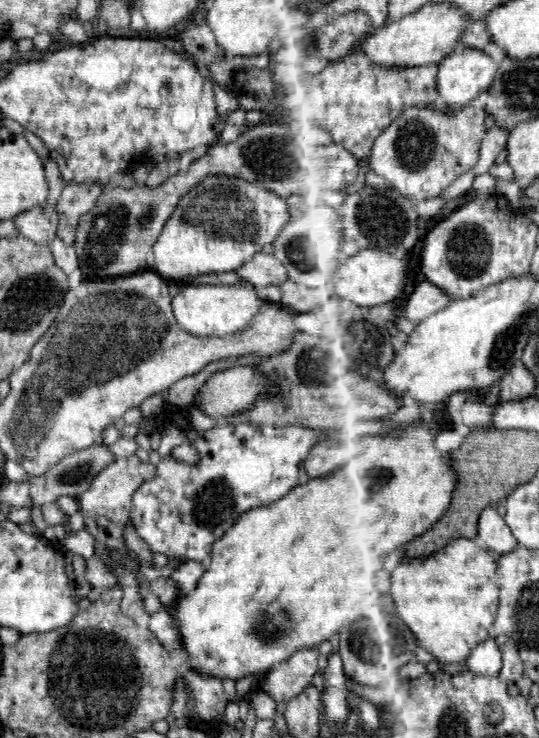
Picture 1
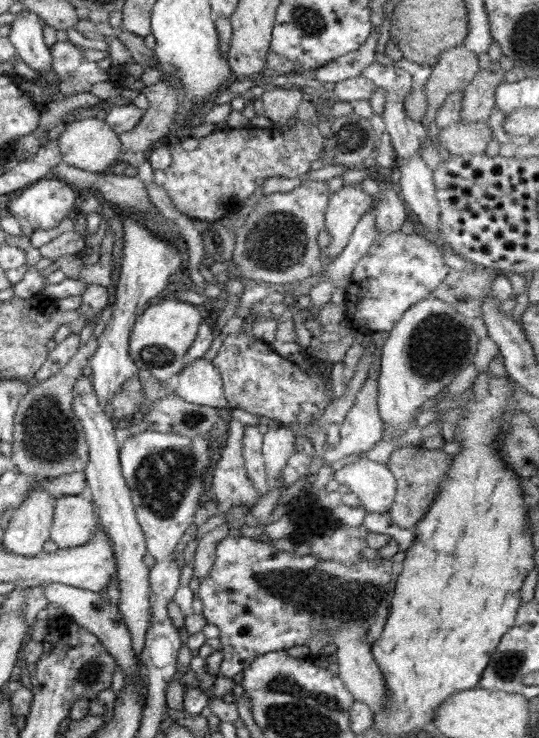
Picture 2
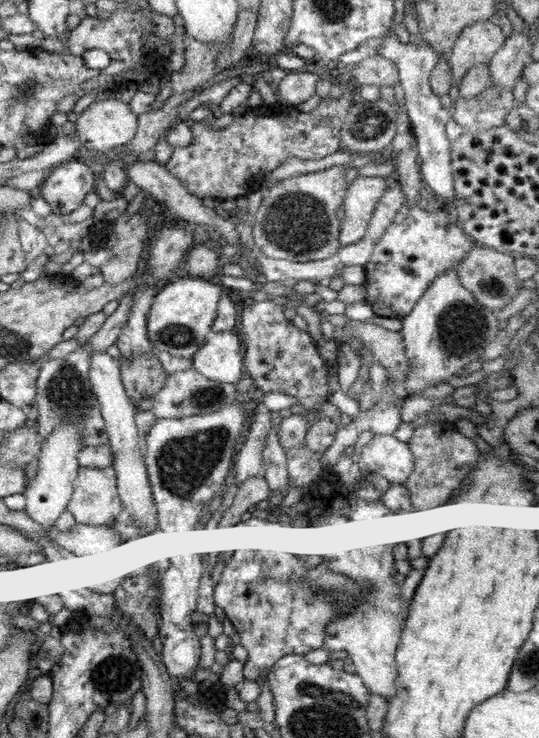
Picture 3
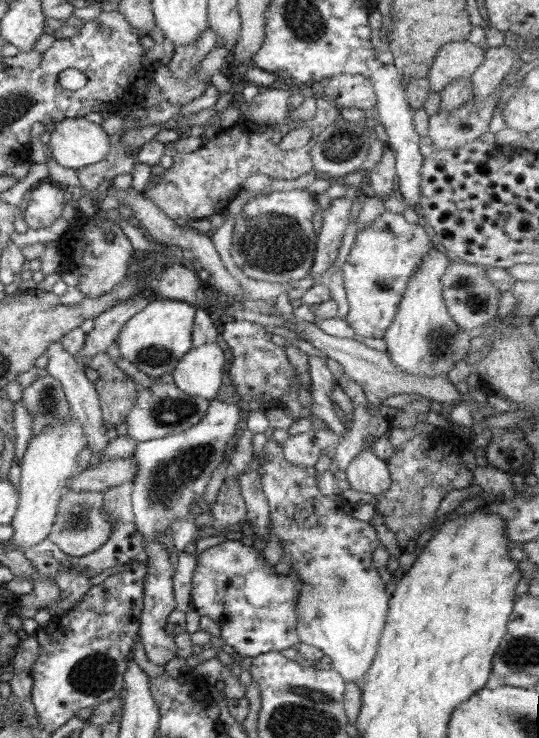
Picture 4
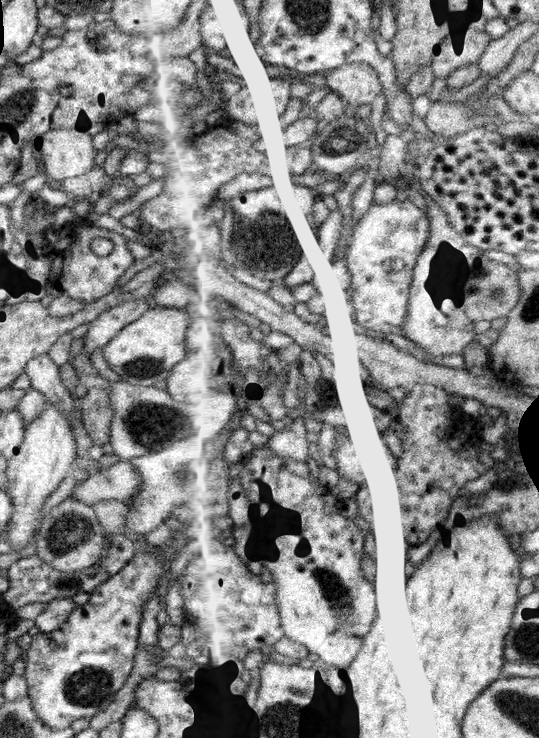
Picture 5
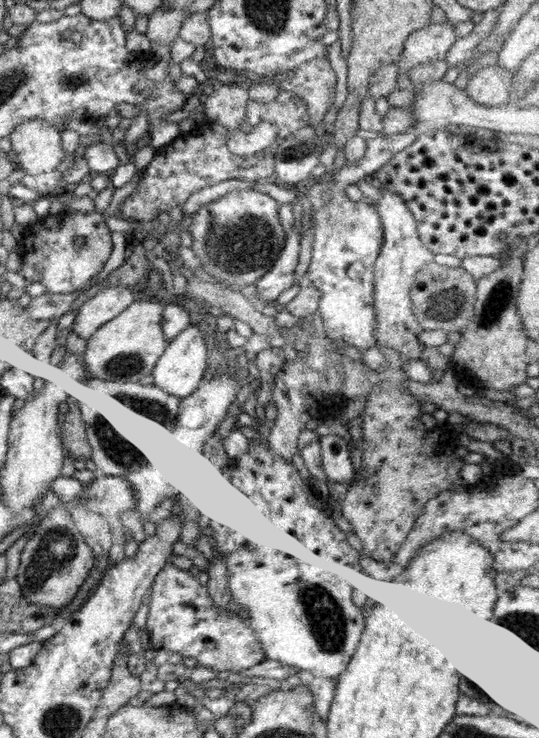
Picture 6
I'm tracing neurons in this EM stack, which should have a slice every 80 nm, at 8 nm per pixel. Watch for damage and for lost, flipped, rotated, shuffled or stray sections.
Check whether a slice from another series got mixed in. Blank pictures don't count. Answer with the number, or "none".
1

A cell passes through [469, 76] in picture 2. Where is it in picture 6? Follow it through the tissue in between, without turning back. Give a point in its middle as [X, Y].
[433, 42]

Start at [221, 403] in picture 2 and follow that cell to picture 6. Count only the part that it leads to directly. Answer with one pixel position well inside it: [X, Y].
[180, 371]

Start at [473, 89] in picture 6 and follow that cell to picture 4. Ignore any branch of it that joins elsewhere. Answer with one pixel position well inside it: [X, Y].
[526, 111]

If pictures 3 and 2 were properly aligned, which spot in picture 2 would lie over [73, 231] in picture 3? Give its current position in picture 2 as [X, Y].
[50, 248]

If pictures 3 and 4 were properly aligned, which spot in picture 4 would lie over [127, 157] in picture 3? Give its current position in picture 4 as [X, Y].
[104, 176]

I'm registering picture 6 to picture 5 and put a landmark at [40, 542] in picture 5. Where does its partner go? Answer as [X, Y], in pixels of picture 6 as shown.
[21, 564]

